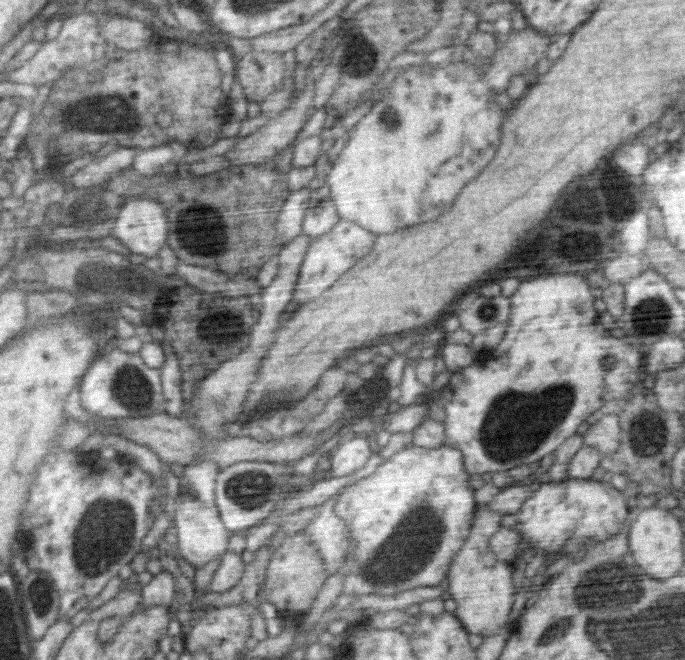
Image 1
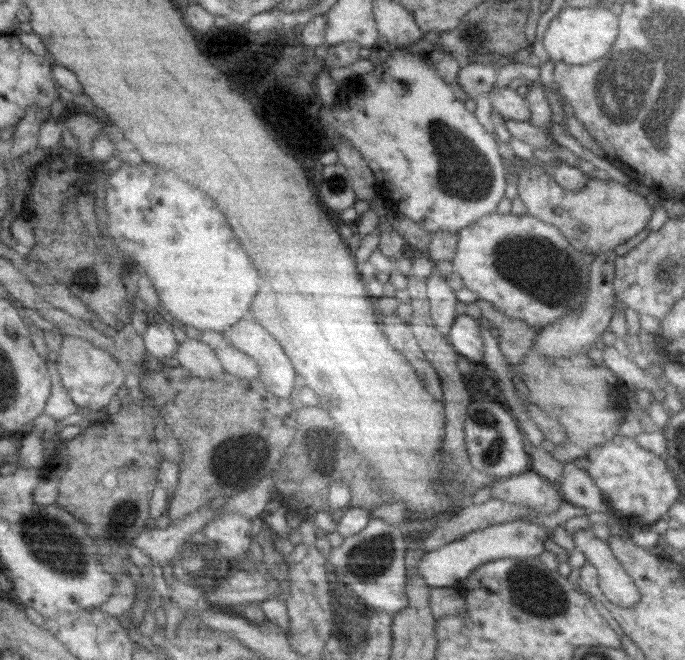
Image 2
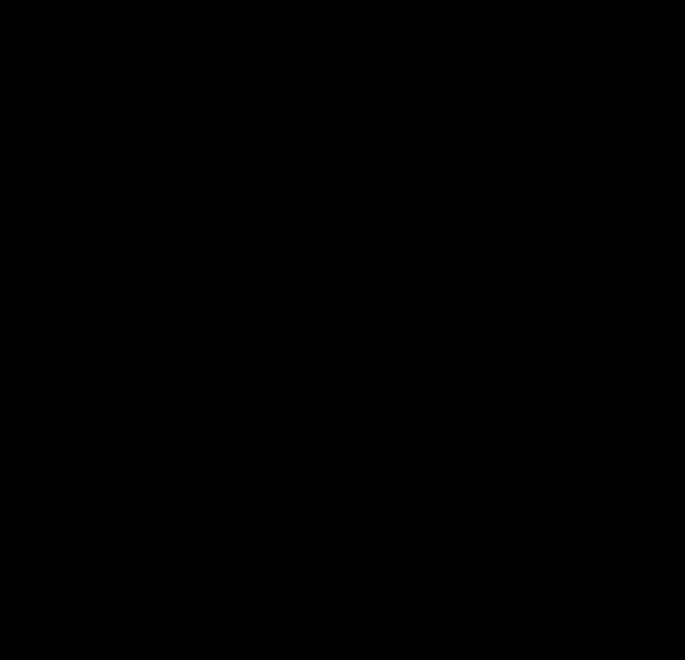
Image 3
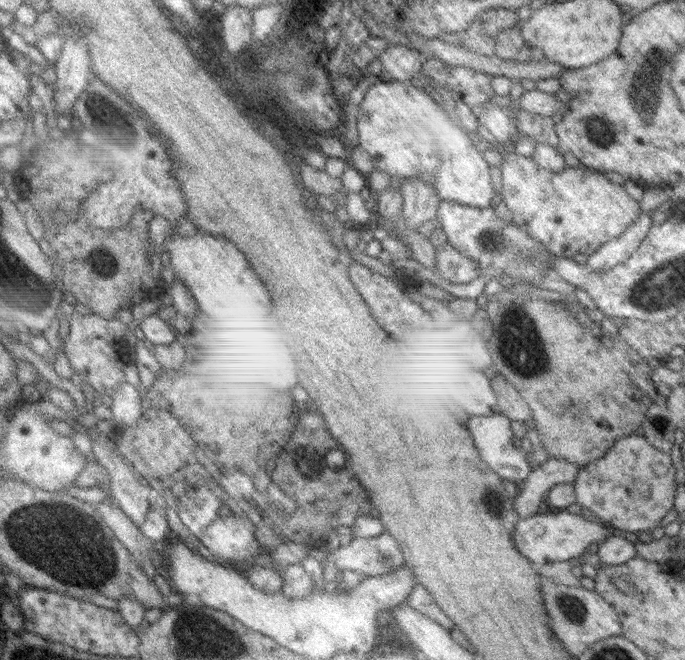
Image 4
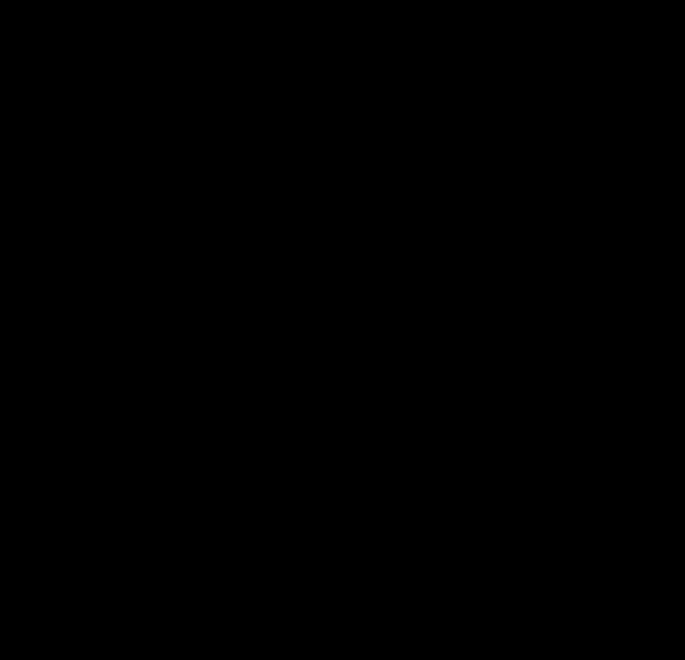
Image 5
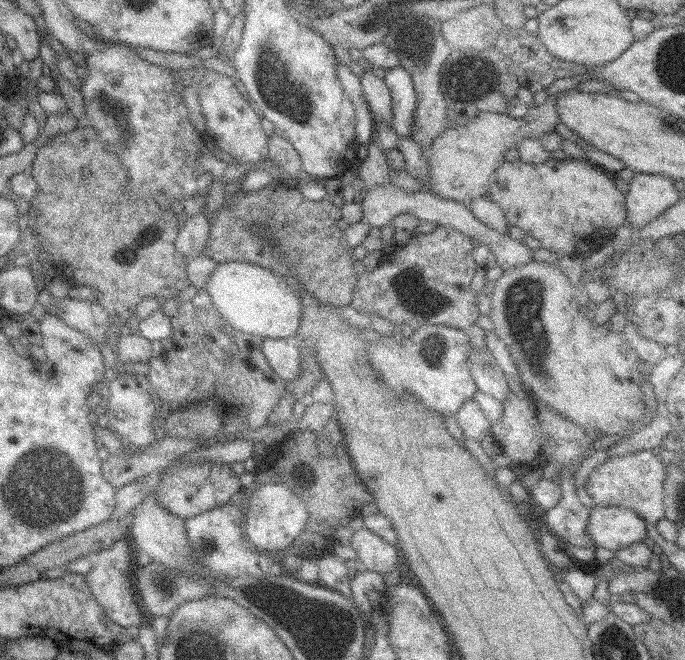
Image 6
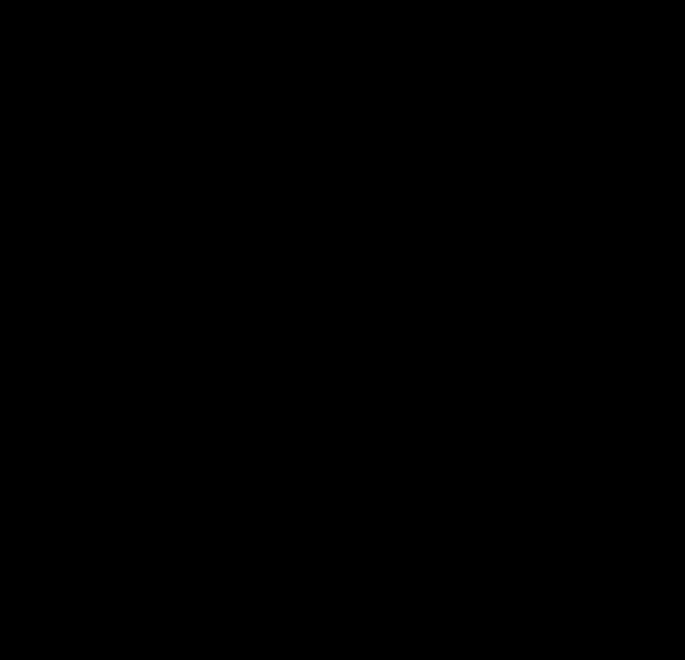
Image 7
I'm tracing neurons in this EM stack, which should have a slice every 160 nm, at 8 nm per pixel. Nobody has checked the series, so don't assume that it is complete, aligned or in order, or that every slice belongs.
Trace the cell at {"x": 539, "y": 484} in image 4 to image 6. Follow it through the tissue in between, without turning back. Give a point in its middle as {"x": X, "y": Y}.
{"x": 649, "y": 437}

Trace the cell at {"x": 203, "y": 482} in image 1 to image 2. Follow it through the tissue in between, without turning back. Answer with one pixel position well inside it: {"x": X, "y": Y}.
{"x": 529, "y": 490}

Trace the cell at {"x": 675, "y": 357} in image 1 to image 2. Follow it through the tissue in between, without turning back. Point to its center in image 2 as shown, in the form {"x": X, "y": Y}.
{"x": 395, "y": 25}

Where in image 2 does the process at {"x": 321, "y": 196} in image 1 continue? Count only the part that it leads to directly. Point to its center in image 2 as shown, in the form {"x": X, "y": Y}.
{"x": 276, "y": 371}

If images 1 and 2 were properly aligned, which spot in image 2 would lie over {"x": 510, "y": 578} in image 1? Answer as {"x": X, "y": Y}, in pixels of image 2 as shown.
{"x": 605, "y": 187}

